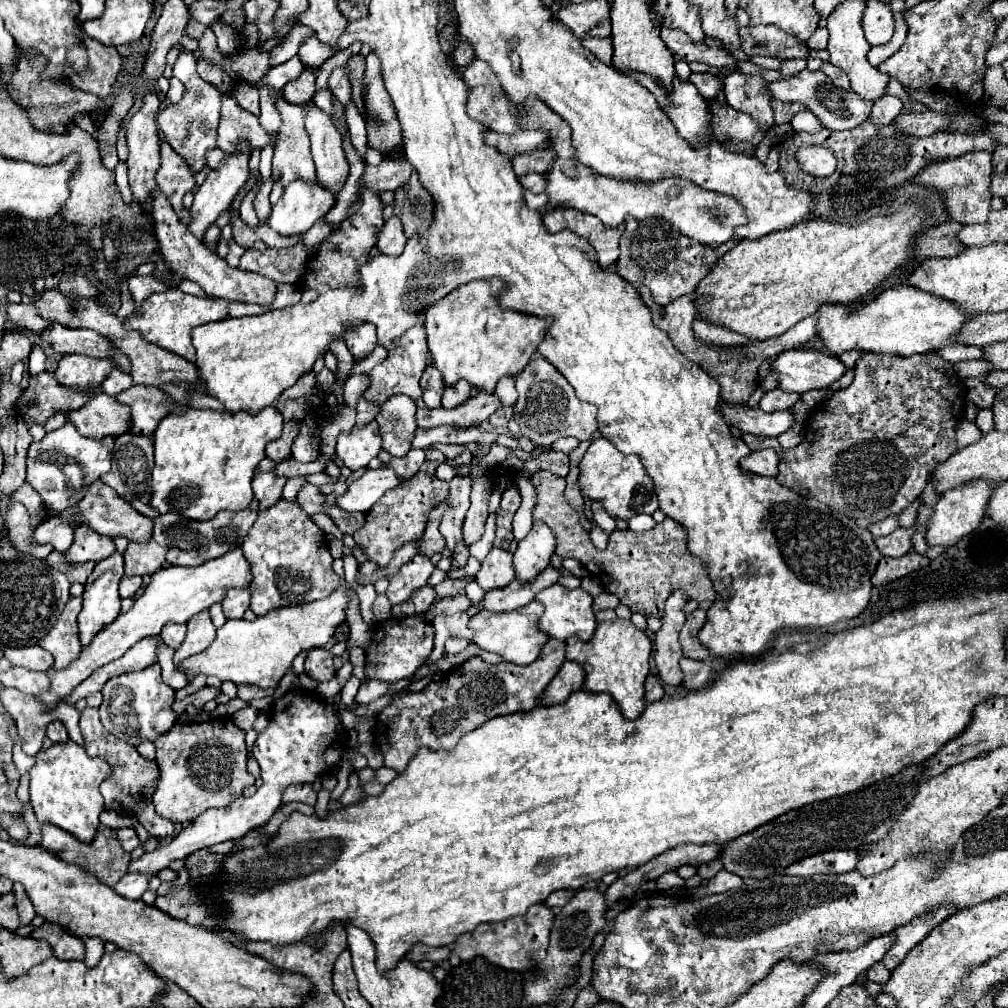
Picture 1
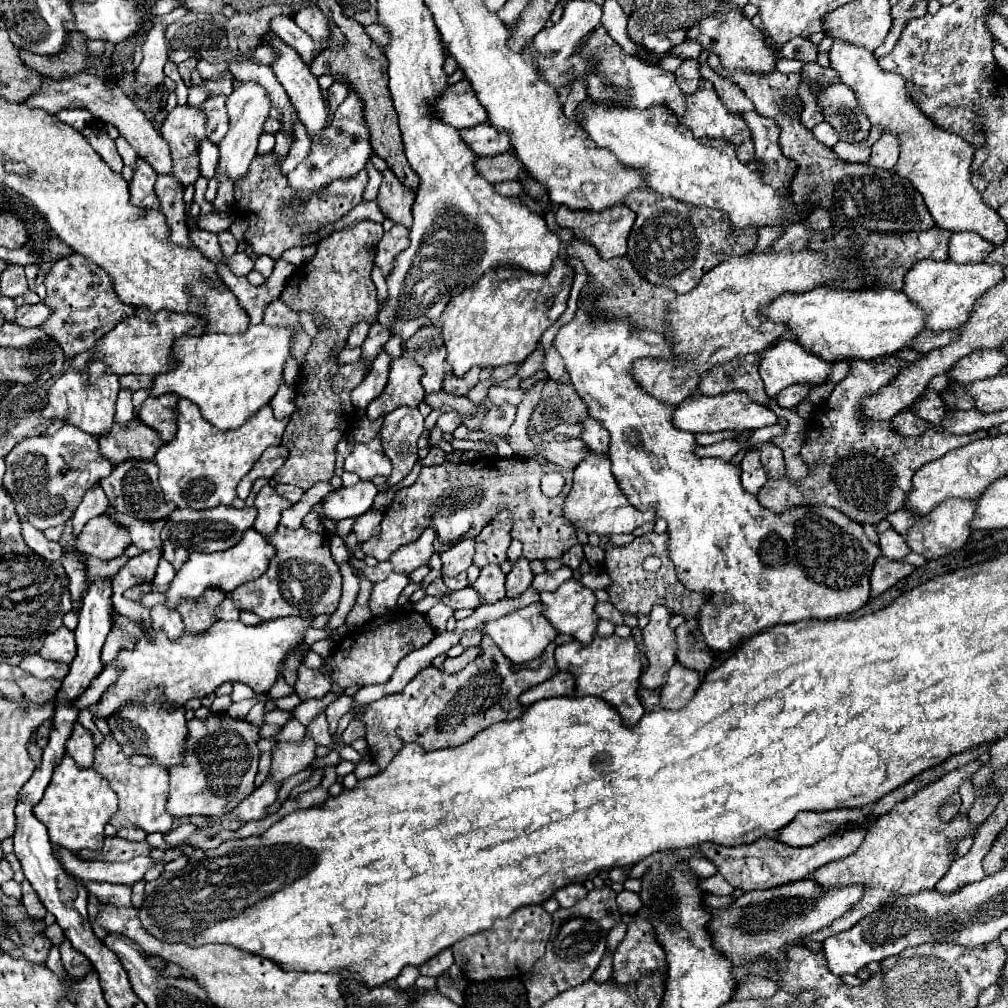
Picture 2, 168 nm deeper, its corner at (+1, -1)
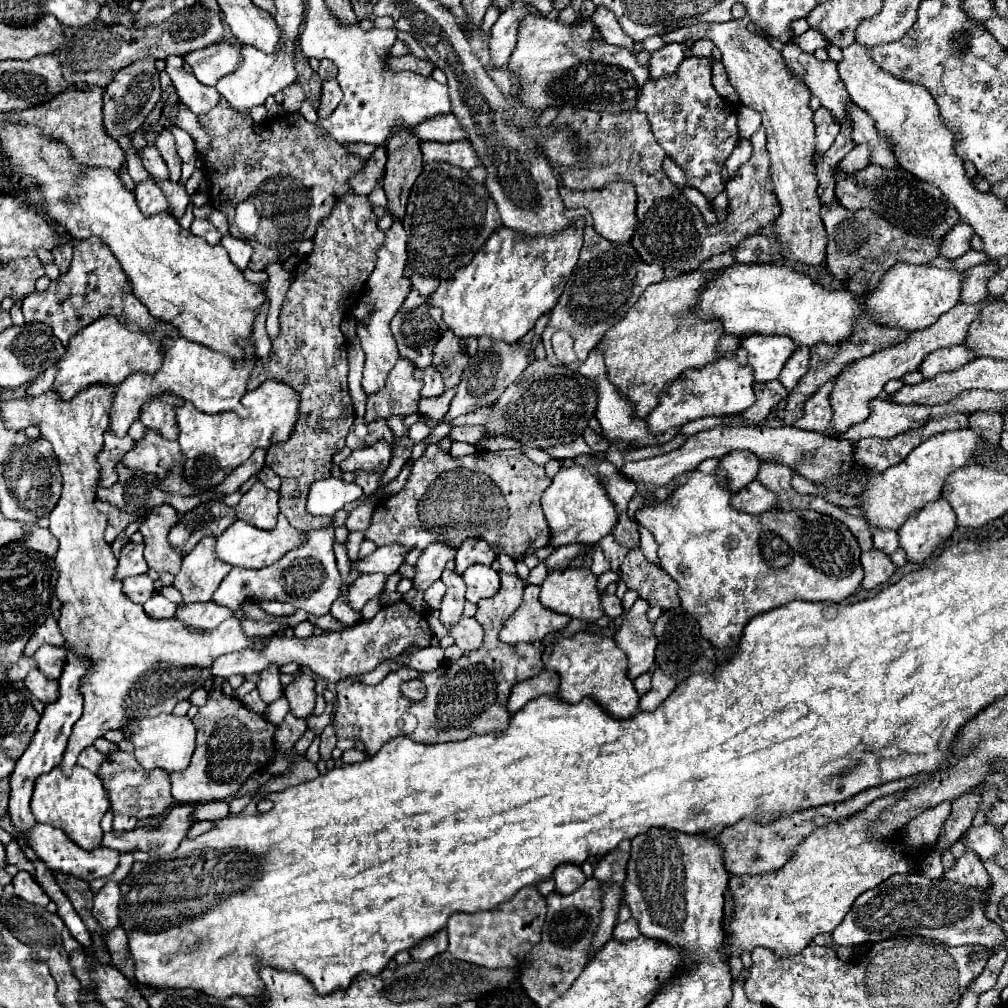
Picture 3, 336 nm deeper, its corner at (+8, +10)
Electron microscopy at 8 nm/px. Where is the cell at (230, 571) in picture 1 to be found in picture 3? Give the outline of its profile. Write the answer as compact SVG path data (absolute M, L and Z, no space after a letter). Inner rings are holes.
M278 514L276 528L266 531L250 526L244 520L236 520L232 526L228 526L220 536L216 536L216 556L224 560L226 564L232 564L236 568L264 568L280 560L278 556L288 552L290 548L298 548L304 542L304 534L300 534L296 528L290 526L288 518L284 514Z

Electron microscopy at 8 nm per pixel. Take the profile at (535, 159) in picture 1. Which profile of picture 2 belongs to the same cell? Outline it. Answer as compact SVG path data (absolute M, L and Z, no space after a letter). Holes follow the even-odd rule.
M503 153L497 157L479 157L475 161L475 169L489 181L499 183L507 179L517 179L521 171L521 161L515 153Z

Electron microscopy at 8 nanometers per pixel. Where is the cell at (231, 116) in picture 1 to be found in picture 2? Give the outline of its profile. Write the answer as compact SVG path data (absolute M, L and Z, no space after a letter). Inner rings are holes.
M211 97L201 105L201 111L207 115L207 139L213 143L219 143L223 135L227 133L229 127L229 117L227 117L227 107L225 107L225 97Z

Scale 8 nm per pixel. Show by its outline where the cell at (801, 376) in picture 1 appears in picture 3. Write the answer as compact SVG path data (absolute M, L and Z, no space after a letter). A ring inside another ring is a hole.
M752 334L740 344L748 350L748 364L754 368L756 382L770 382L778 378L786 360L796 352L796 344L788 336Z

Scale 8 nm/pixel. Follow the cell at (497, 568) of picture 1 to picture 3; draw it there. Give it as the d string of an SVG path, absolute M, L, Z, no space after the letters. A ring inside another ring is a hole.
M472 564L462 574L466 582L466 600L478 604L482 598L490 598L500 588L498 572L486 564Z

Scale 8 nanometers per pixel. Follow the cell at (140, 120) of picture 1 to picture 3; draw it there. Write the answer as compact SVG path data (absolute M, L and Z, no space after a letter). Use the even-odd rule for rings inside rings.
M148 178L136 184L134 188L134 196L138 202L138 208L144 214L156 214L156 212L168 212L168 200L162 194L162 190L158 188L158 184Z

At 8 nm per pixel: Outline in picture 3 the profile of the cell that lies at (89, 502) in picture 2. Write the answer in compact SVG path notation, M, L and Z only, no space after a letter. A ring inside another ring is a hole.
M106 428L104 432L104 448L98 454L98 464L100 464L100 480L96 488L108 488L116 482L116 472L114 466L122 460L122 456L132 448L134 440L130 436L116 436L112 428Z

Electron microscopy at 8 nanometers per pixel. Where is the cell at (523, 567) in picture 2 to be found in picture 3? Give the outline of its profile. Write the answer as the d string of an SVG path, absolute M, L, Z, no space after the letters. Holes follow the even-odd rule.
M498 572L500 574L500 590L498 594L494 594L492 598L484 598L478 602L478 612L476 612L476 620L482 624L484 628L484 642L476 652L468 652L464 654L468 666L462 668L462 664L442 664L438 670L434 672L418 672L414 668L402 666L394 672L390 672L380 684L374 686L366 686L366 684L350 684L348 680L342 680L336 684L336 712L334 712L334 728L336 728L336 736L338 738L360 738L366 746L368 756L374 756L388 740L398 738L398 736L408 736L414 742L422 742L422 744L436 744L436 742L456 742L456 740L466 740L468 736L474 734L488 734L494 730L504 730L510 722L510 712L508 712L508 696L514 684L528 680L536 674L540 674L544 670L542 664L542 652L544 652L544 644L538 644L538 652L530 652L530 644L502 644L498 640L498 630L500 624L520 606L522 600L522 590L524 590L524 580L520 580L516 574L506 574L506 572ZM408 680L422 680L426 684L426 698L420 702L414 702L410 698L406 698L400 690L402 682Z

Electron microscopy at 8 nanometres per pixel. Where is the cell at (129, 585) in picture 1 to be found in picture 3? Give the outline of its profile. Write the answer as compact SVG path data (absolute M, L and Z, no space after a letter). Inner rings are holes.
M148 574L132 576L122 580L122 592L134 602L134 604L144 604L152 594L154 594L154 580Z

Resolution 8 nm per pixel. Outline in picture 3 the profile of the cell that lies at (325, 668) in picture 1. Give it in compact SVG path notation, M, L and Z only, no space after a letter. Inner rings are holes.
M302 672L300 676L294 678L294 682L290 682L284 688L284 696L290 702L290 710L294 716L306 718L314 710L314 702L316 702L314 684L316 684L314 674Z

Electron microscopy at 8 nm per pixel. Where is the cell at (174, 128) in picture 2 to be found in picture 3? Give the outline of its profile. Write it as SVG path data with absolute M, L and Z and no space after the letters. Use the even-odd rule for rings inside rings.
M164 128L158 132L156 136L156 148L160 150L164 162L168 164L168 172L170 172L170 180L172 182L178 182L180 180L180 156L176 152L176 142L174 142L174 136L170 132L170 128Z

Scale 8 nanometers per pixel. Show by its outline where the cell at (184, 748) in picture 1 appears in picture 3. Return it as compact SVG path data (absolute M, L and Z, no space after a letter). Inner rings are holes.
M220 688L210 692L210 698L204 706L198 708L198 714L192 718L198 730L196 750L190 760L190 766L182 772L172 772L172 798L180 804L198 804L198 802L218 802L234 796L234 792L250 778L250 774L266 768L274 744L272 736L276 726L270 724L262 714L256 714L236 698L226 698Z

